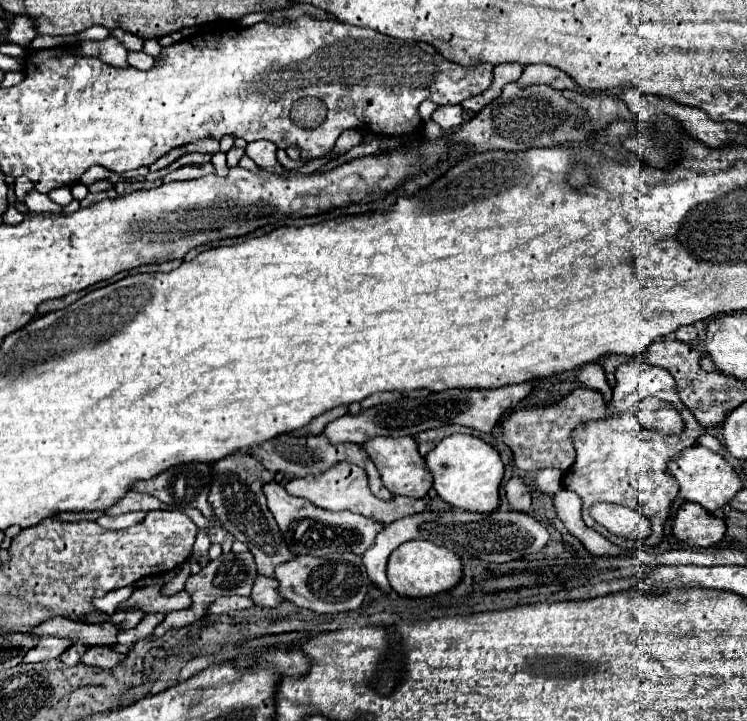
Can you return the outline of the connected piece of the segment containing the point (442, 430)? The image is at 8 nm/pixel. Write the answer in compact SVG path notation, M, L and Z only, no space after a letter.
M450 425L450 427L438 427L438 429L430 429L430 431L422 431L418 435L414 435L414 439L418 441L420 445L420 455L428 455L444 437L448 435L454 435L454 433L466 433L466 435L474 435L474 437L480 437L488 443L494 445L492 437L488 433L482 433L482 431L476 431L472 427L458 427L458 425Z

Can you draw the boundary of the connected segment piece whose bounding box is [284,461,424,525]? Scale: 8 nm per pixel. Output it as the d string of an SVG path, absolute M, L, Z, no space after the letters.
M346 461L336 463L332 469L328 469L324 473L316 473L312 477L292 479L288 485L284 485L284 489L292 497L308 499L316 507L322 507L322 509L328 509L328 511L344 511L346 509L346 511L352 511L352 513L382 521L386 525L400 519L400 517L408 517L408 515L424 511L424 501L422 499L410 499L410 497L394 497L392 501L376 499L372 495L370 487L368 487L368 479L366 479L364 469L360 469L360 467L352 465L352 463L346 463Z

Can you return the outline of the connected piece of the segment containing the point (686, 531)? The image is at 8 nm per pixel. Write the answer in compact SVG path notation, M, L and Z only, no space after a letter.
M682 503L672 521L672 533L696 547L714 547L726 535L726 523L696 503Z

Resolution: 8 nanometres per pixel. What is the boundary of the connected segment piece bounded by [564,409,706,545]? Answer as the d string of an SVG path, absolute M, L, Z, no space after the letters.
M680 409L676 411L684 419L684 429L680 435L662 435L658 431L646 429L634 413L612 413L604 419L586 421L584 425L578 425L572 431L572 443L578 457L574 465L564 473L564 487L580 495L584 523L616 545L622 545L620 537L612 535L590 517L590 507L594 503L610 501L640 511L652 523L648 545L656 545L662 541L662 525L668 519L670 505L678 495L676 481L668 477L668 461L678 451L696 445L698 437L706 433L706 429L700 423L698 427L690 425L688 413Z

